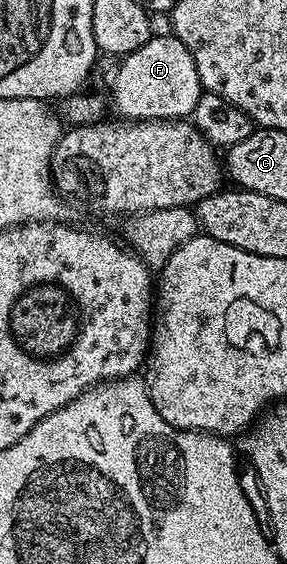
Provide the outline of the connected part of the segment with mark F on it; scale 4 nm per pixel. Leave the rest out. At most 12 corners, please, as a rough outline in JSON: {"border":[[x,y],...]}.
{"border":[[173,35],[151,36],[112,77],[128,121],[191,116],[204,92]]}

